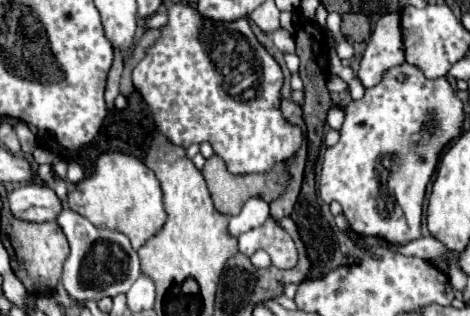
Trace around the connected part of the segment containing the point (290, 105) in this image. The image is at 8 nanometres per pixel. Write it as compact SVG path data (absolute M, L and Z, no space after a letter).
M282 98L282 106L280 106L280 110L282 110L282 116L284 116L284 118L286 118L290 124L300 126L305 133L306 126L303 118L302 108L300 108L296 102L292 102L292 100L284 100L284 98Z

